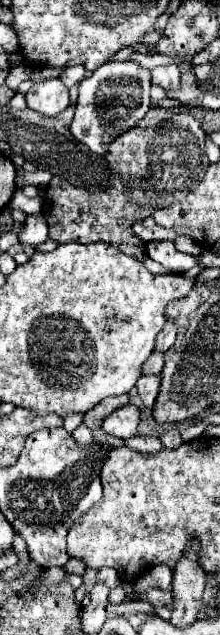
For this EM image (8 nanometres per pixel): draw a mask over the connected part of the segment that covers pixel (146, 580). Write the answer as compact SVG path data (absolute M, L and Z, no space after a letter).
M155 564L149 570L149 574L141 576L135 582L135 592L145 592L151 586L159 586L159 588L171 592L171 568L167 564Z

